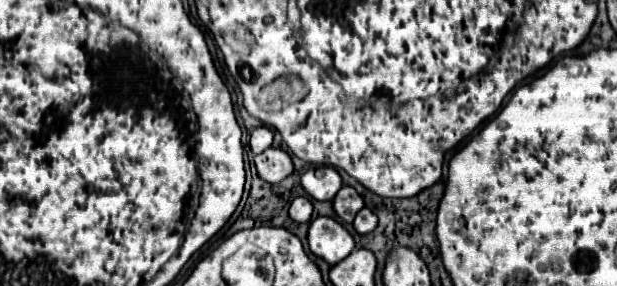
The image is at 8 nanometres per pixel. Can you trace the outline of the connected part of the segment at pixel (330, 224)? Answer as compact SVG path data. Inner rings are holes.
M317 217L309 225L307 241L311 253L327 261L329 265L337 265L339 261L343 261L355 247L349 231L331 217Z

